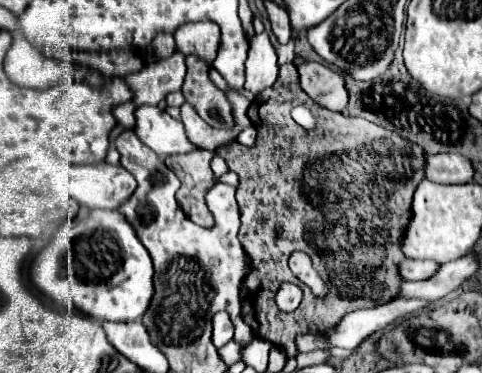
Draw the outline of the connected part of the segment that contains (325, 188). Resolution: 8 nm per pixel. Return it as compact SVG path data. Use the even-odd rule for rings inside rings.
M292 63L280 67L278 81L264 95L258 95L254 99L248 115L258 127L256 145L242 147L240 143L230 143L216 149L216 153L222 155L228 163L230 171L234 171L240 179L236 189L236 201L242 215L242 227L238 237L250 259L250 273L240 285L242 319L246 325L252 327L256 337L268 339L270 343L282 347L288 357L296 357L296 333L326 331L334 327L346 313L386 303L394 299L394 293L398 293L398 285L402 281L398 277L398 261L404 259L398 237L402 237L406 217L410 217L410 197L414 195L418 183L424 179L424 151L418 149L418 145L410 145L410 141L402 141L402 137L394 137L394 133L366 119L346 117L342 113L328 111L316 105L302 91L296 65ZM296 105L312 105L312 113L316 115L316 129L302 129L290 117L290 111ZM296 249L310 255L314 269L330 289L326 297L310 295L310 287L292 277L288 269L288 257ZM282 281L292 281L304 291L300 307L292 313L282 313L274 303L276 289Z

